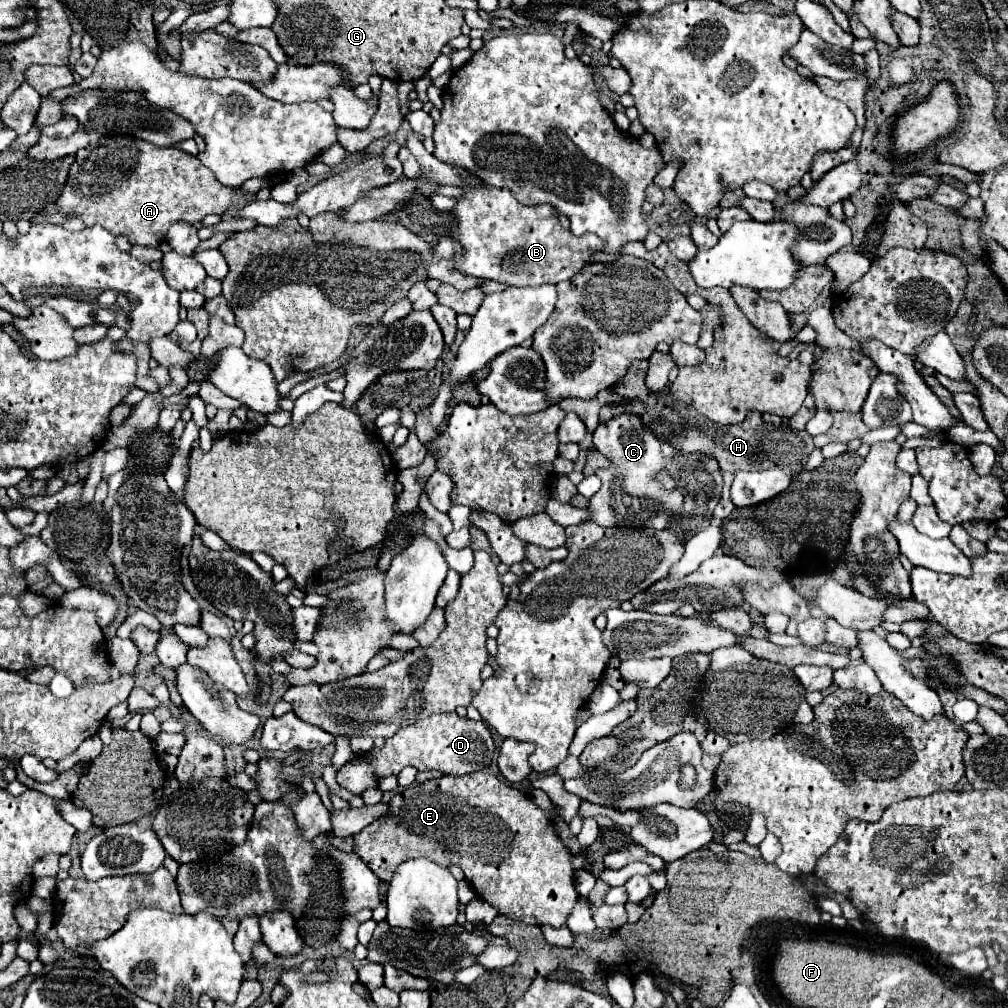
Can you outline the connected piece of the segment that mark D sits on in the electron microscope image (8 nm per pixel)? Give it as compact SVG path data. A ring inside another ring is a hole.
M456 712L434 714L430 718L418 720L412 726L400 728L392 738L386 740L382 750L374 748L368 754L358 756L342 770L338 770L338 784L354 794L362 794L366 788L376 788L378 780L390 774L400 774L402 768L414 766L420 772L438 770L442 774L470 774L478 772L492 762L494 740L484 722L474 722L470 718L460 718Z

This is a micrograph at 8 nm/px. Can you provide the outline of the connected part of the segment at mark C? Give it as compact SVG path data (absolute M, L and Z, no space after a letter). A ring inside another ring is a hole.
M624 412L606 424L598 424L594 430L594 448L606 458L612 458L612 466L596 470L596 476L602 480L602 488L588 504L592 522L606 528L626 526L662 530L668 526L672 516L682 512L682 494L678 490L666 490L654 480L654 476L664 468L664 456L660 452L658 438L644 430L638 414ZM664 504L666 512L662 510Z

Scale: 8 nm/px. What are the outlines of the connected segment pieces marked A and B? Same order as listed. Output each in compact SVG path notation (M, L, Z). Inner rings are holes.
M106 136L96 144L88 144L86 148L76 152L76 160L70 168L68 180L60 192L58 208L68 218L82 218L86 226L104 226L114 236L126 236L130 244L158 248L168 234L170 224L188 222L198 224L206 214L222 216L230 202L252 202L254 194L234 196L234 188L228 188L216 180L210 168L200 164L200 160L192 154L186 154L178 148L156 148L150 142L132 136Z
M462 188L464 198L460 198L452 210L456 218L452 238L464 246L464 252L456 254L456 270L464 274L510 286L558 284L580 272L580 268L590 264L592 256L604 248L604 242L596 234L574 236L564 230L548 204L524 206L508 188Z

